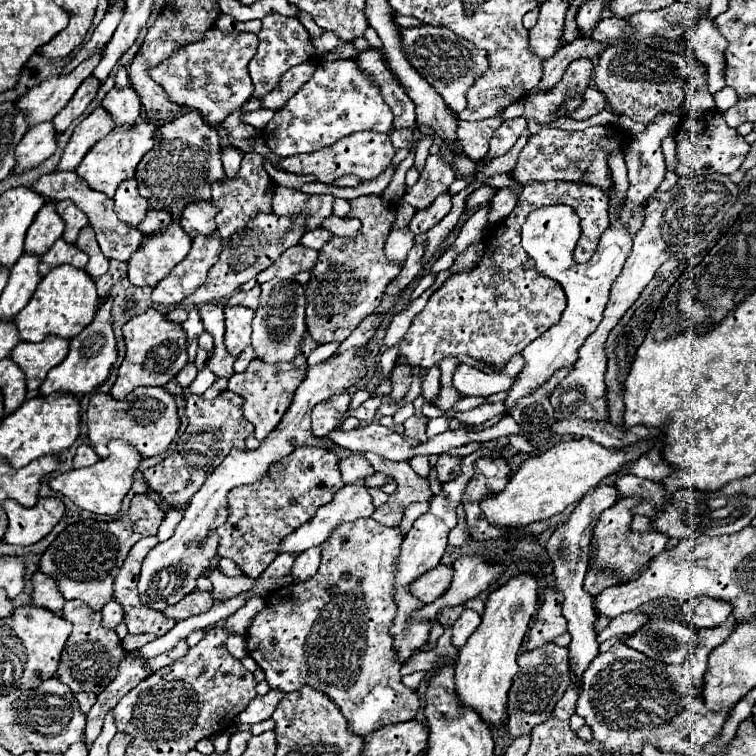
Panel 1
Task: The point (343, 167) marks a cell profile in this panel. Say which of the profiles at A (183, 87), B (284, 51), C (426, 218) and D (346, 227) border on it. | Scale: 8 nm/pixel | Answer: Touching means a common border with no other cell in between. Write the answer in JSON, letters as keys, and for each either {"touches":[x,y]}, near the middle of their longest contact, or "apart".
{"A":"apart","B":"apart","C":"apart","D":"apart"}

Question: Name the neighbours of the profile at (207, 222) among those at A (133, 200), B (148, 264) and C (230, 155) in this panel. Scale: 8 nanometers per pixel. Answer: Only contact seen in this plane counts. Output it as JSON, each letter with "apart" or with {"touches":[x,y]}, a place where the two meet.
{"A":"apart","B":{"touches":[183,230]},"C":"apart"}

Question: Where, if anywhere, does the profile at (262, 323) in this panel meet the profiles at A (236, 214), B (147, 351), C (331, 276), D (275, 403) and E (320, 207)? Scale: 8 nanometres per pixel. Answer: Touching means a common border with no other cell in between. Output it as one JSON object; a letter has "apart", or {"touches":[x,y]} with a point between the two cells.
{"A":"apart","B":"apart","C":{"touches":[306,309]},"D":{"touches":[284,361]},"E":"apart"}

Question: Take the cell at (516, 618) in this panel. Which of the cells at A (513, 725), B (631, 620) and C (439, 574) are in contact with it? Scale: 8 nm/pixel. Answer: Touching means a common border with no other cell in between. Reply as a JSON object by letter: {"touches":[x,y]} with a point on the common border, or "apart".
{"A":{"touches":[509,688]},"B":"apart","C":"apart"}

